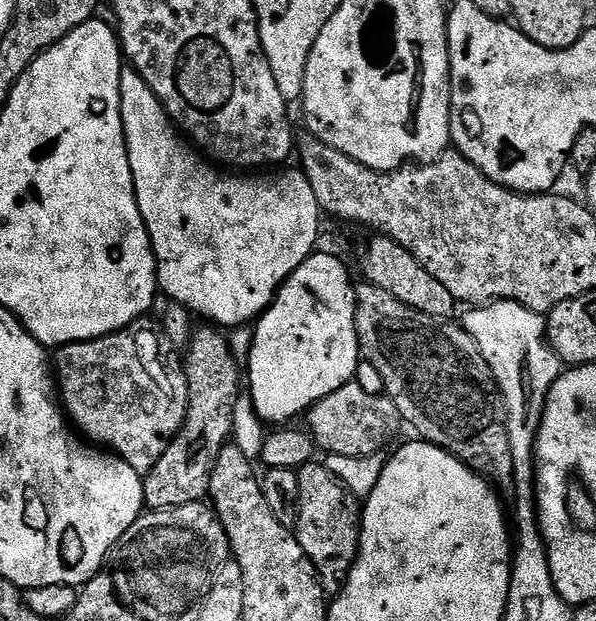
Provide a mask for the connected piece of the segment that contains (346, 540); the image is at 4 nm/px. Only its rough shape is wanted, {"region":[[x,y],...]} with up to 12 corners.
{"region":[[317,460],[297,471],[295,533],[326,595],[357,558],[359,506]]}

